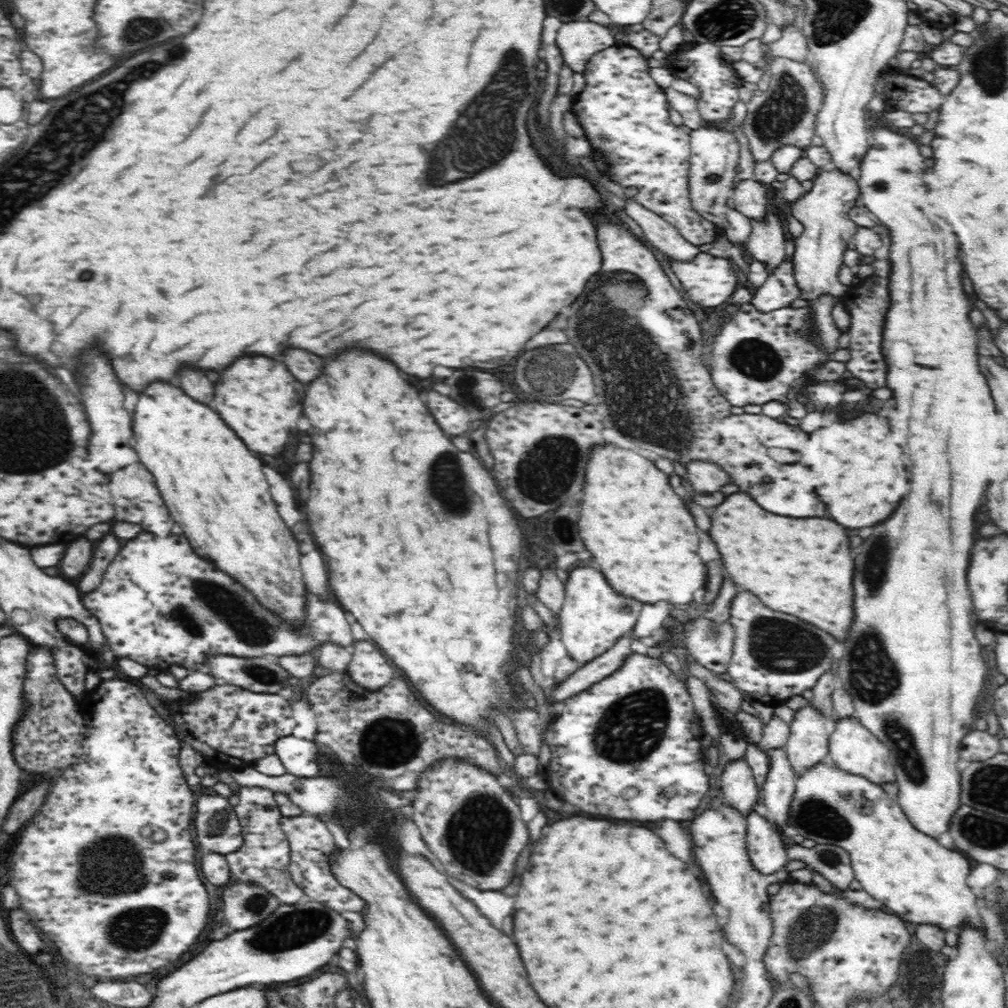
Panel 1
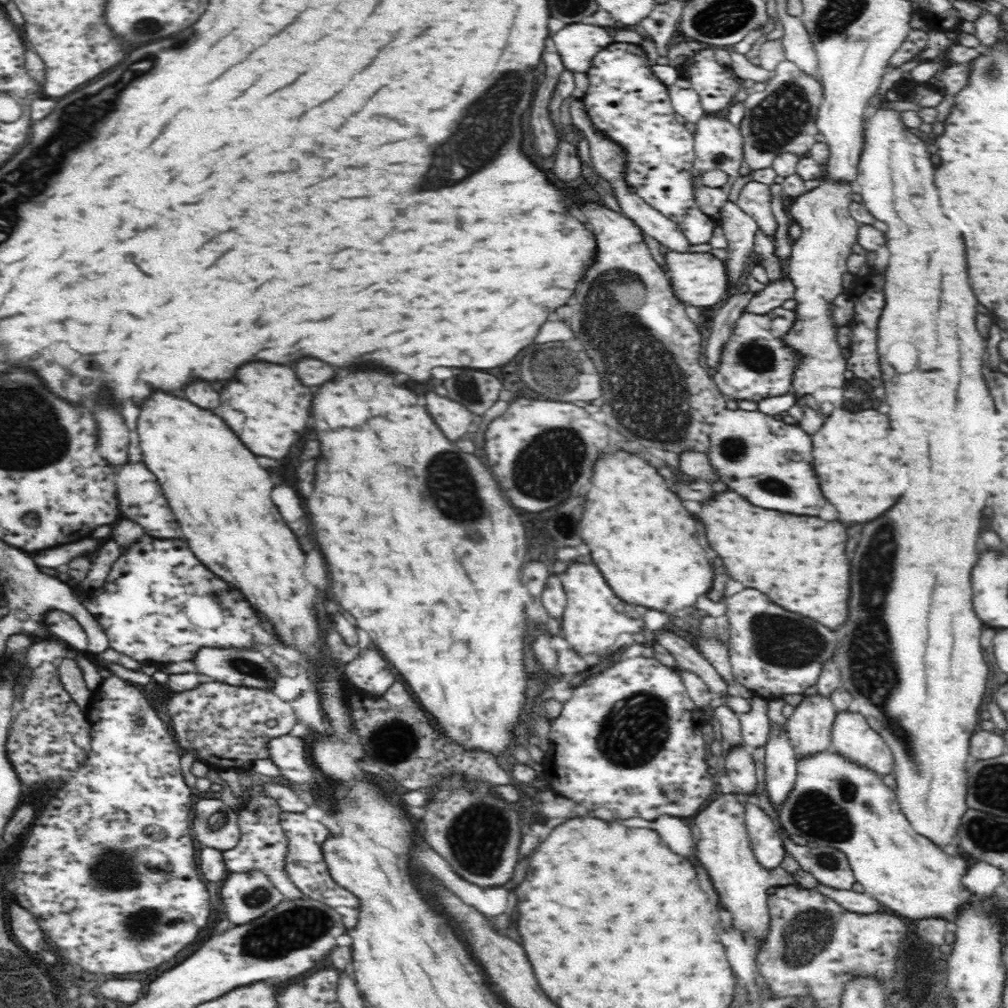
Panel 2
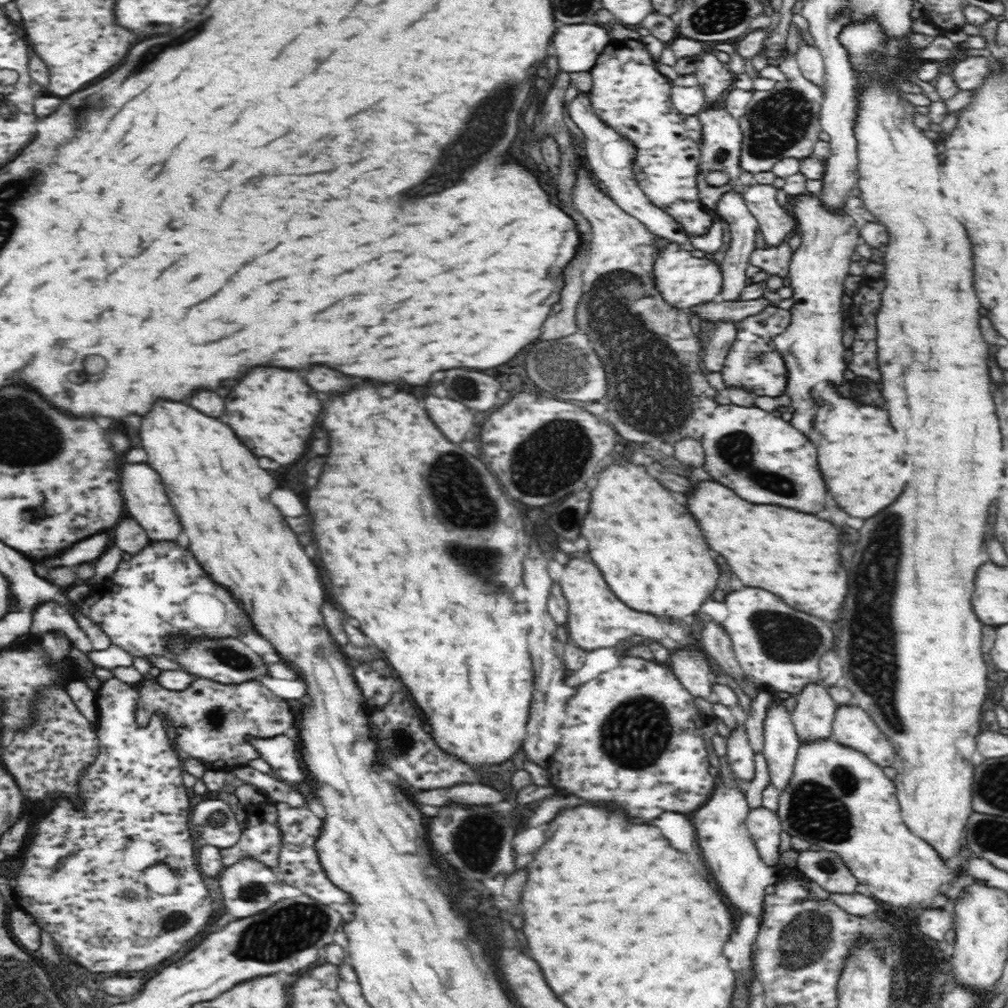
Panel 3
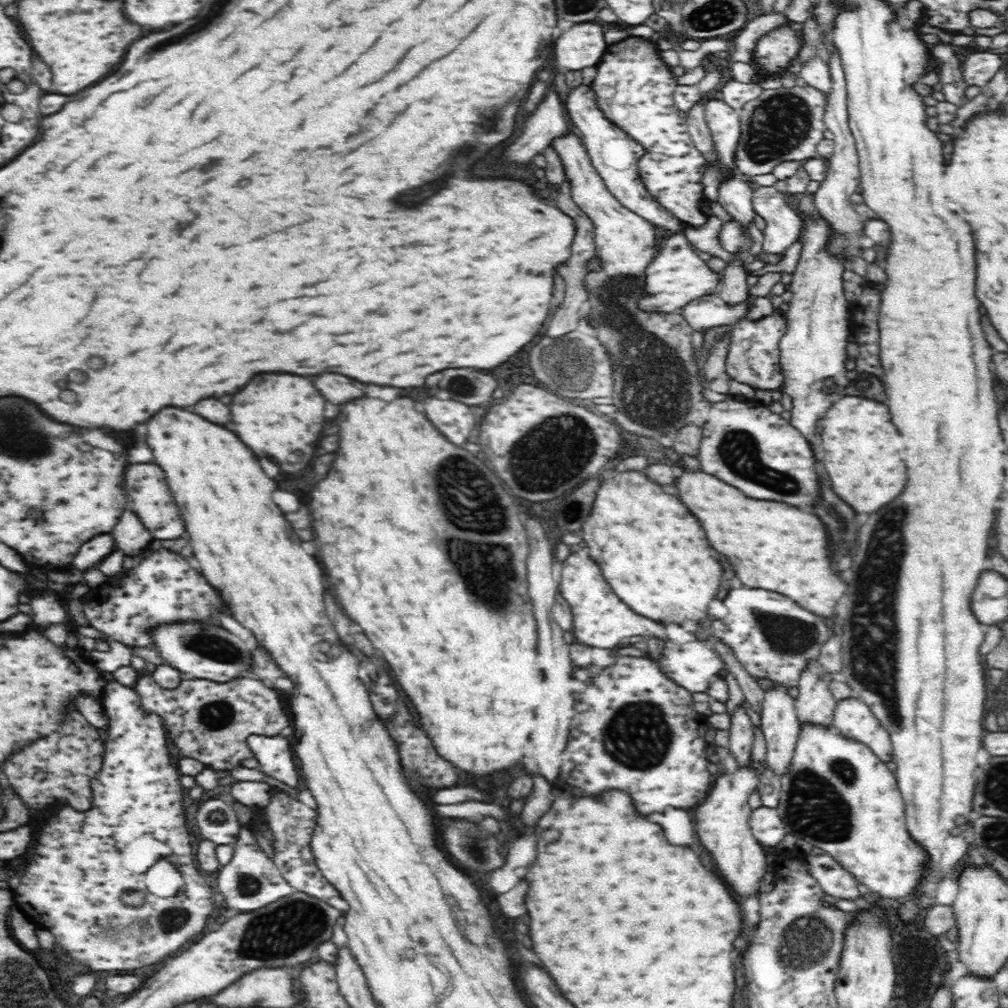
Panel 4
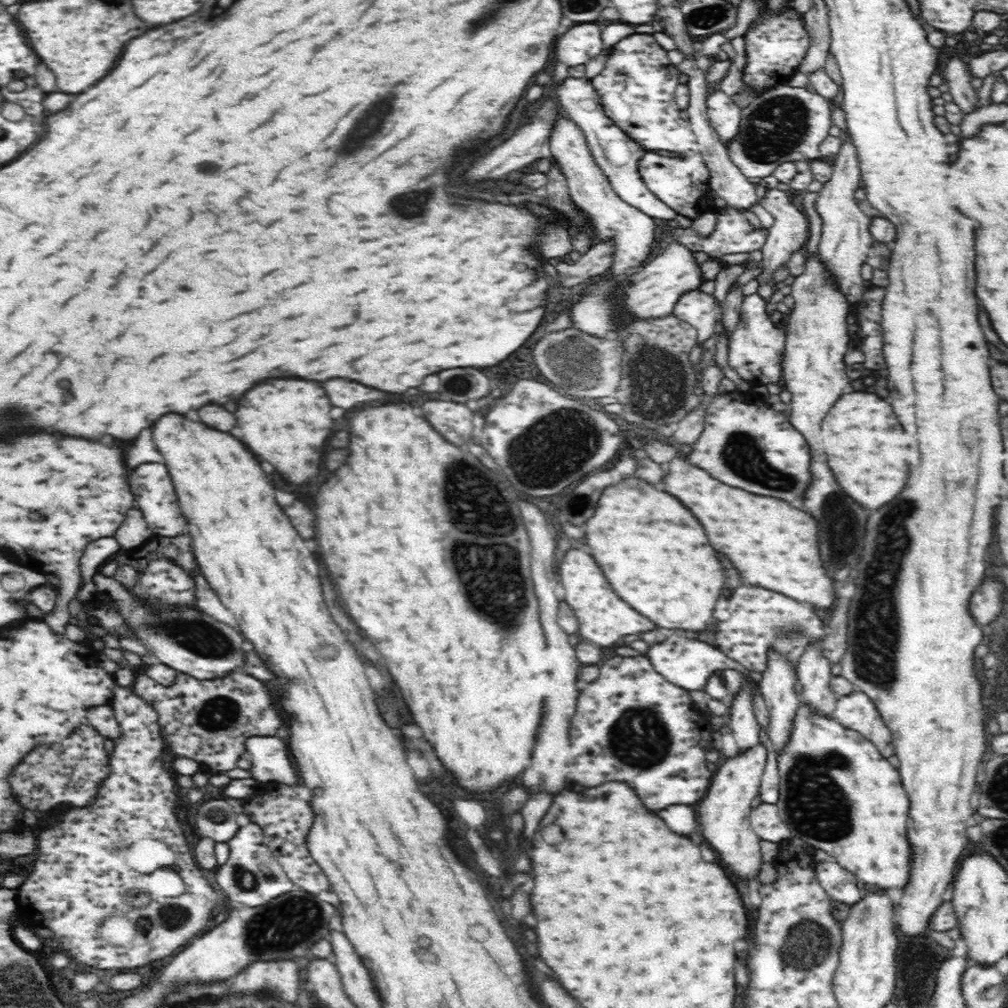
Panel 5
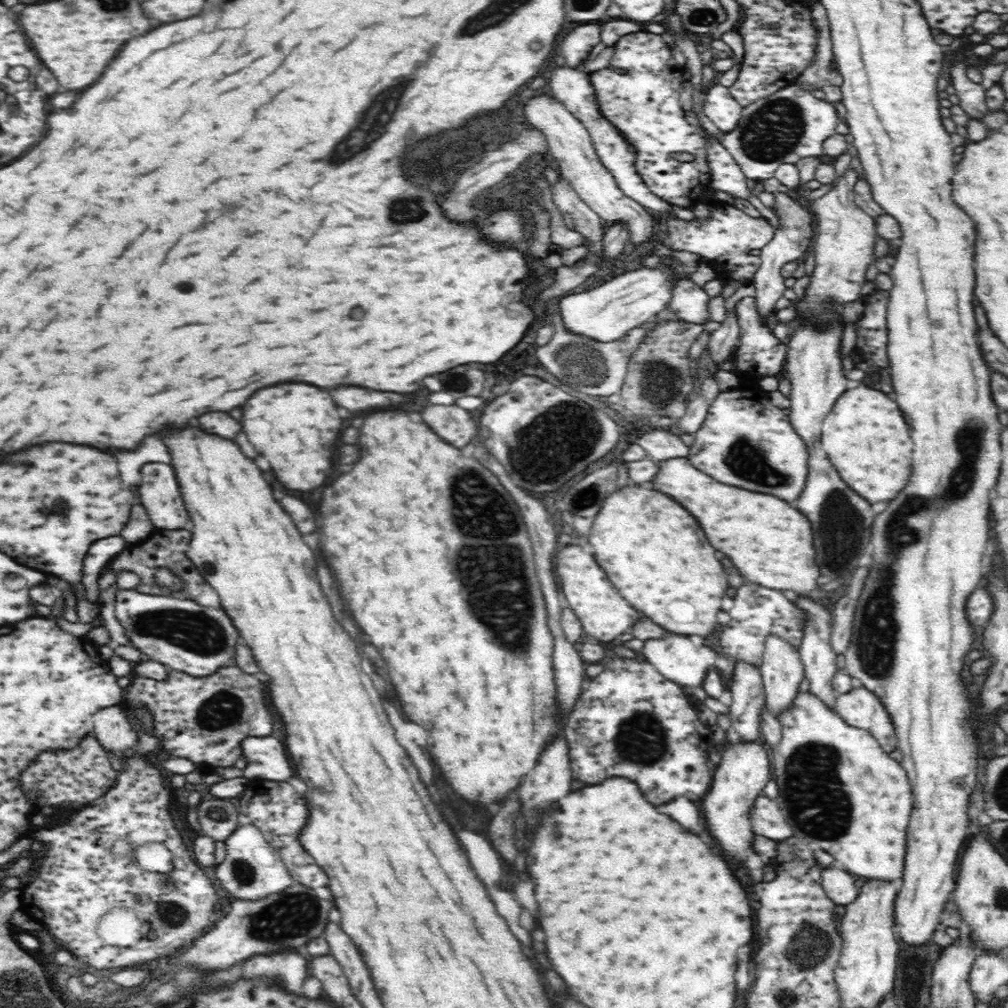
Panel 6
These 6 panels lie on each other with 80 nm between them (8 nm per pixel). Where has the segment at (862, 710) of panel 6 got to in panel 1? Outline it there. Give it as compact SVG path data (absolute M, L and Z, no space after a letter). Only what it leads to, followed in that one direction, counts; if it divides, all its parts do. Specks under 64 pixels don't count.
M855 716L837 717L835 730L829 736L828 759L850 774L861 775L877 785L894 782L896 775L890 758L890 751L880 739L869 732Z

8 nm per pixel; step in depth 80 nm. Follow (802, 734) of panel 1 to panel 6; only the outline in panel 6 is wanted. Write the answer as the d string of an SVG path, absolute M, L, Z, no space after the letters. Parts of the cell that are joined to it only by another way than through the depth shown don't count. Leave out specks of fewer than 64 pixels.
M792 592L786 593L788 598L791 599L796 607L800 610L804 610L806 613L806 620L804 620L803 630L804 637L800 644L798 651L802 664L804 664L804 672L806 672L806 678L810 680L810 692L814 694L820 702L834 709L836 706L837 694L832 686L832 679L838 672L839 668L836 665L836 654L831 645L831 632L832 632L832 613L831 607L822 606L817 600L813 598L801 598L794 596Z

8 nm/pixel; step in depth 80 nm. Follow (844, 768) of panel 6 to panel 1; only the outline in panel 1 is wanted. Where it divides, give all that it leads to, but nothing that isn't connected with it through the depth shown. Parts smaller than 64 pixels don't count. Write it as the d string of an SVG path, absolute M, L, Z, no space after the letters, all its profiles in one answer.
M825 759L814 768L797 775L790 807L790 820L787 821L789 831L814 840L818 845L836 845L847 850L855 879L862 884L862 888L876 901L890 908L894 915L908 920L911 928L916 925L958 928L964 922L970 922L969 928L985 926L978 914L976 893L972 894L971 886L966 884L966 876L971 872L970 862L962 856L962 852L942 848L934 838L916 830L896 797L886 793L880 785L861 775L840 774L836 765Z

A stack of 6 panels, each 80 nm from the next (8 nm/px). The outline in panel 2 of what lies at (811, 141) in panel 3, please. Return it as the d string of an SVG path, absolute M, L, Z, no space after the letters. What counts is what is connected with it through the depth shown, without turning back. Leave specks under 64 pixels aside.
M788 59L780 61L775 72L776 78L786 78L790 82L790 116L756 116L755 112L767 113L767 98L759 107L755 107L752 113L743 116L739 123L744 143L743 164L752 171L770 168L779 154L792 153L801 157L806 156L812 145L817 142L816 134L819 133L819 129L816 117L823 101L821 84Z

